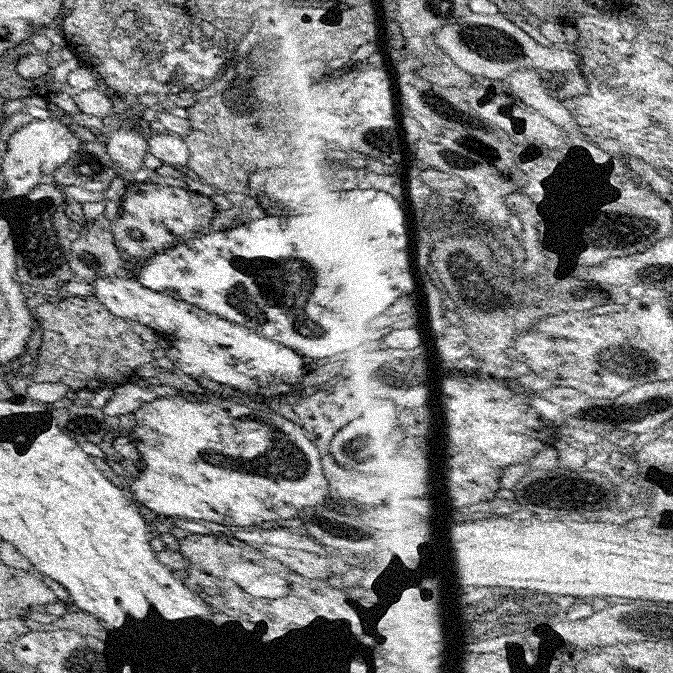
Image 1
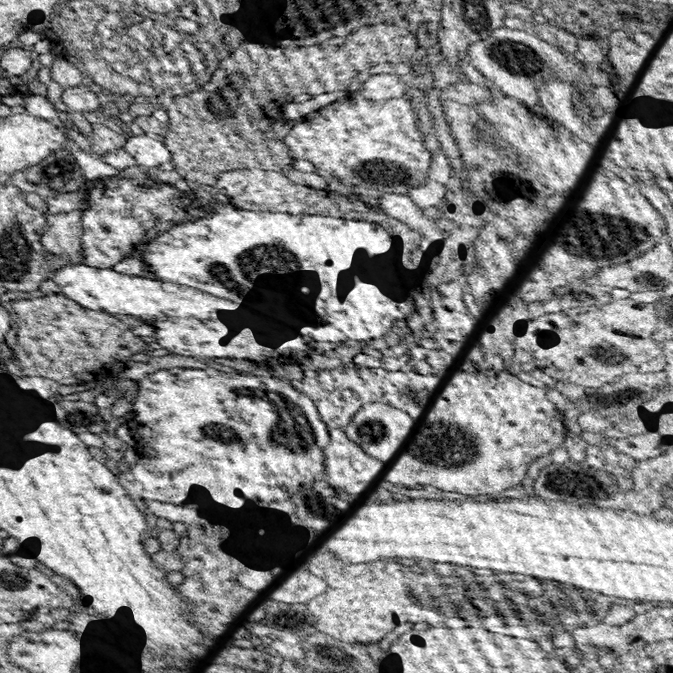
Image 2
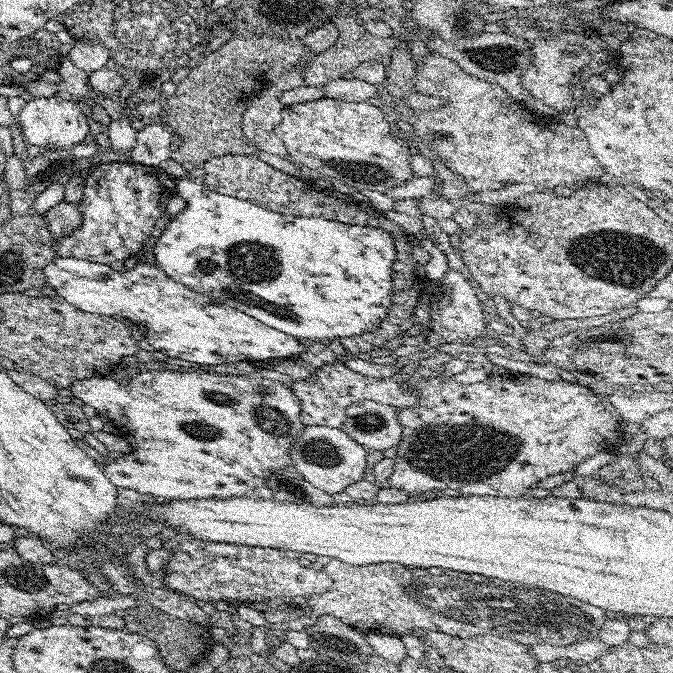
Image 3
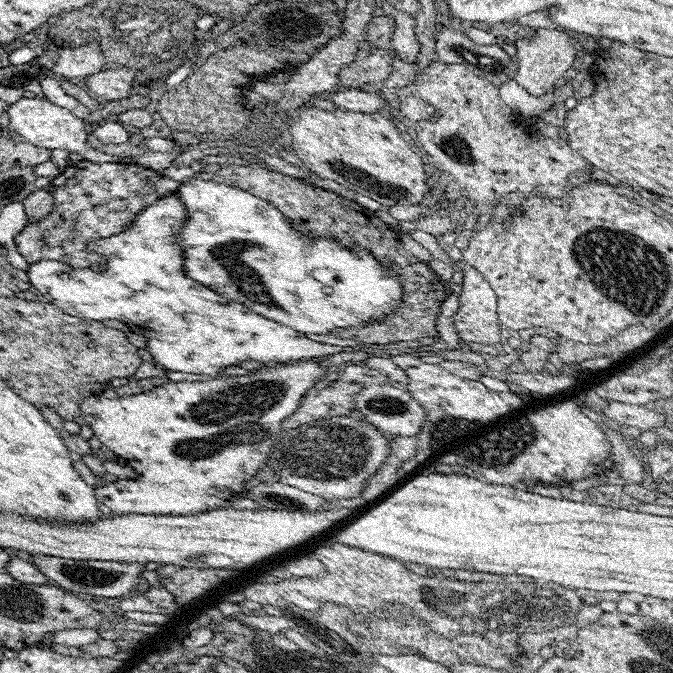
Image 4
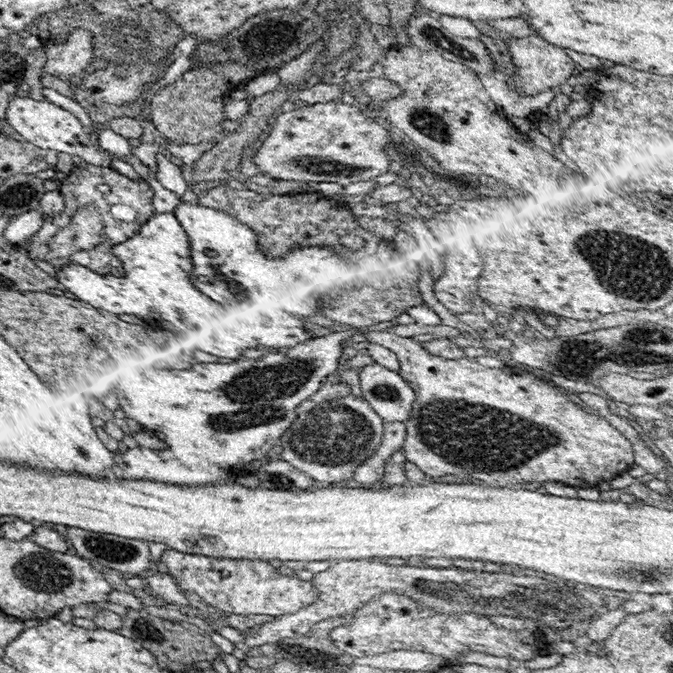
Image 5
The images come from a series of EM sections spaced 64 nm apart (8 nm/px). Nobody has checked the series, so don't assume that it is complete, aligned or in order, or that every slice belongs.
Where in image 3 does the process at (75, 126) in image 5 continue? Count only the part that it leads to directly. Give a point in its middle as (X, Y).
(55, 124)

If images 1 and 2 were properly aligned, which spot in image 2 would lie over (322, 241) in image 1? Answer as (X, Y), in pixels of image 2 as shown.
(300, 239)

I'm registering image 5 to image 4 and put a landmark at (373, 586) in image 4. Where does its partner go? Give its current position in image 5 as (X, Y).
(363, 592)

